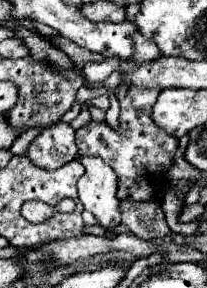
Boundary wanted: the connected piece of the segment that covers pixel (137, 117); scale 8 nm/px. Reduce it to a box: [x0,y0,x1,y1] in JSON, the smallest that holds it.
[76,85,178,199]

